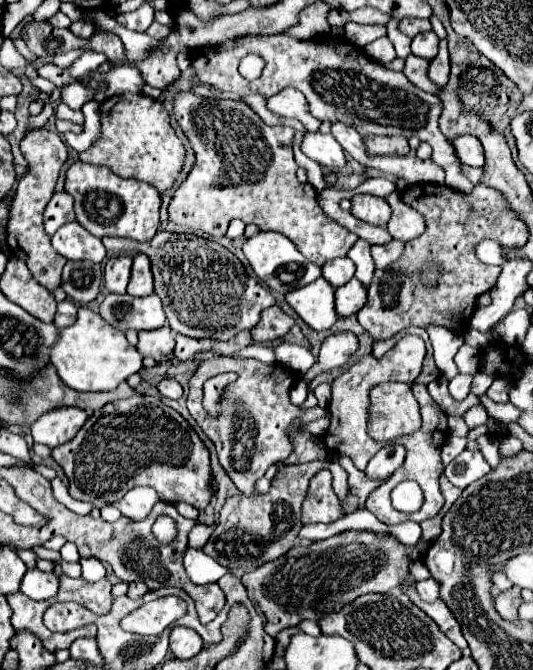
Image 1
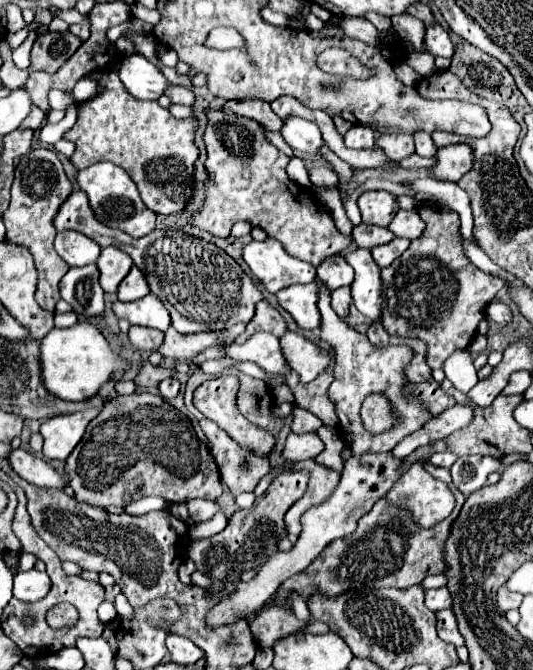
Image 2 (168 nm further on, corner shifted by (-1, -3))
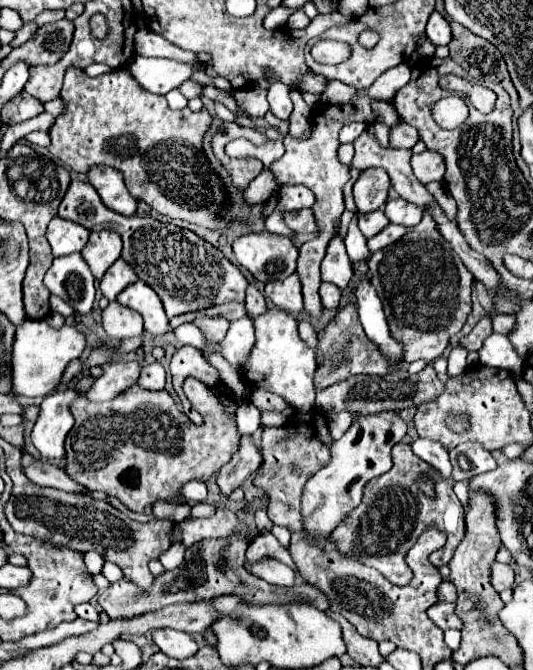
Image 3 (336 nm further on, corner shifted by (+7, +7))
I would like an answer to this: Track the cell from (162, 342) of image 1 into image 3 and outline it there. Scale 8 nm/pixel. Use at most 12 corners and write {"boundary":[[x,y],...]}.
{"boundary":[[110,301],[102,327],[112,339],[142,335],[142,317]]}

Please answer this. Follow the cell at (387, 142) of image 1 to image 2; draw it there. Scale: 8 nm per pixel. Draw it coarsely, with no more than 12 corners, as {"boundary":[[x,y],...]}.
{"boundary":[[382,135],[376,145],[392,161],[414,153],[410,135]]}

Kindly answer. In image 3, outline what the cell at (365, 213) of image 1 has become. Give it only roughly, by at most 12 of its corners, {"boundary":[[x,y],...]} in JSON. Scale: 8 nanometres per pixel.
{"boundary":[[372,167],[354,183],[358,213],[380,209],[388,199],[390,177]]}

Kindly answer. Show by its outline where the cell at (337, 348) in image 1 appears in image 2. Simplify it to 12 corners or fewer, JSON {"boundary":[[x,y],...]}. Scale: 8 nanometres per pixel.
{"boundary":[[300,333],[280,337],[282,353],[302,383],[312,381],[332,361]]}

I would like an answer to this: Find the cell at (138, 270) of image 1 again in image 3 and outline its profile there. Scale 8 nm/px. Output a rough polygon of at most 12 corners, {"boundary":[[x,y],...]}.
{"boundary":[[118,259],[100,279],[100,291],[114,301],[138,277]]}

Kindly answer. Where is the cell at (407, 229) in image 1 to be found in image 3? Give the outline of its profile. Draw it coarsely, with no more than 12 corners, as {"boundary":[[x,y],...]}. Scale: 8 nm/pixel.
{"boundary":[[404,199],[386,203],[390,223],[414,227],[424,211]]}

